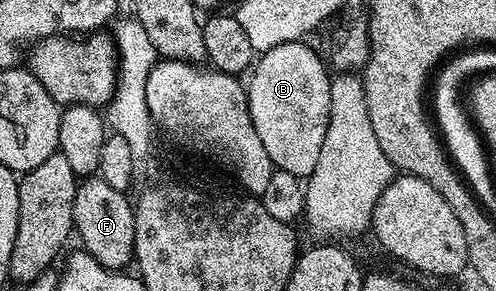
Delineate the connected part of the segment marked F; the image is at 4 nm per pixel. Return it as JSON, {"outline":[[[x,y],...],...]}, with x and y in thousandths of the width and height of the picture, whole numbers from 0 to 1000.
{"outline":[[[175,605],[151,643],[151,684],[147,687],[147,780],[149,801],[159,804],[165,856],[196,893],[216,928],[254,931],[272,897],[272,715],[266,684],[256,684],[258,670],[246,653],[228,646],[212,619],[198,605]]]}

